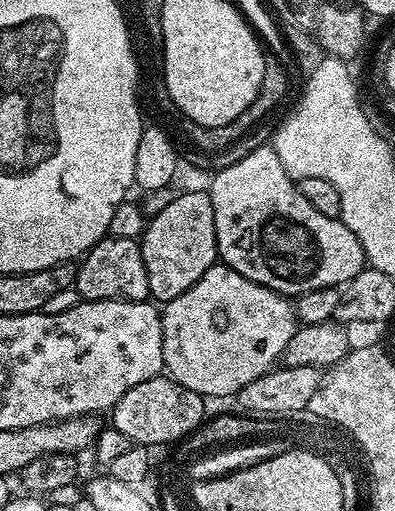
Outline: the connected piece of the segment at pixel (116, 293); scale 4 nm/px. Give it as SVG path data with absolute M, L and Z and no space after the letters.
M105 235L93 249L88 250L84 254L82 260L76 265L76 280L74 282L75 292L80 292L79 295L86 301L146 301L149 300L150 294L148 288L150 287L150 279L146 279L146 263L142 259L142 251L140 250L140 241L132 237L112 237L113 235Z

